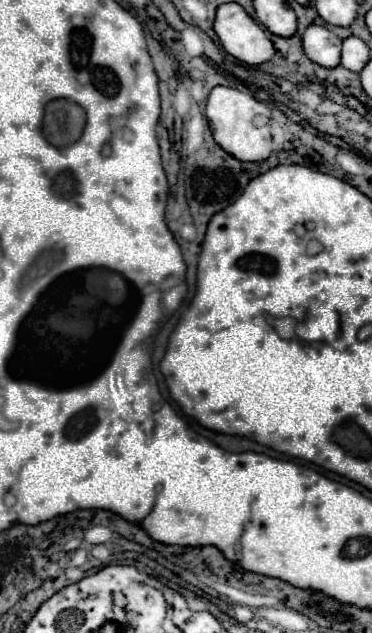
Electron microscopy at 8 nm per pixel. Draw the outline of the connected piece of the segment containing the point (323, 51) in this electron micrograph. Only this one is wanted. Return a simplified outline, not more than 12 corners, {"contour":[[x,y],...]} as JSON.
{"contour":[[309,26],[303,48],[323,68],[341,62],[341,38],[325,26]]}

